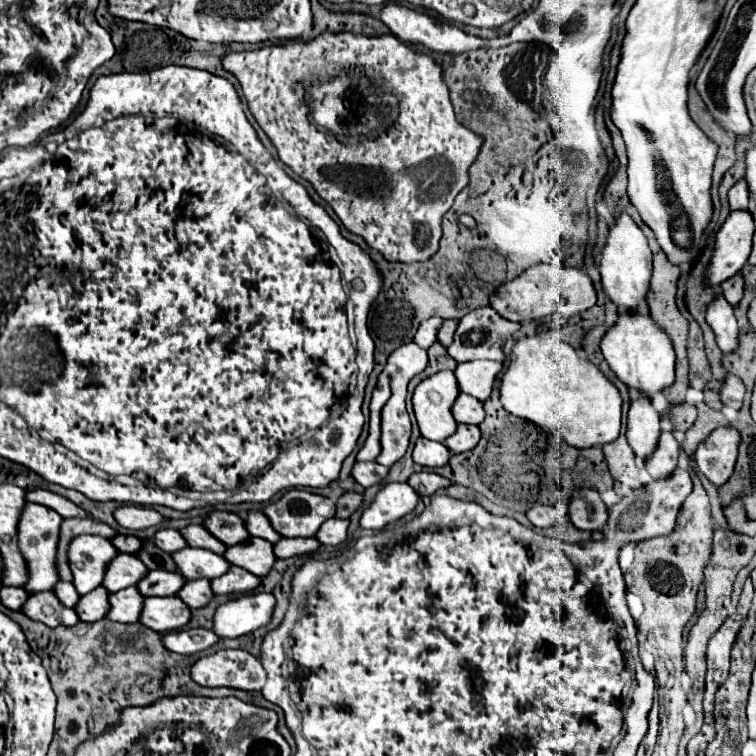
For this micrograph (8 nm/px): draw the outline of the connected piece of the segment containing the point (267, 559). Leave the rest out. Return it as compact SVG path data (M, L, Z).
M251 537L245 543L227 547L225 559L259 577L265 577L277 561L277 557L273 555L273 545L269 541L257 539L257 537Z

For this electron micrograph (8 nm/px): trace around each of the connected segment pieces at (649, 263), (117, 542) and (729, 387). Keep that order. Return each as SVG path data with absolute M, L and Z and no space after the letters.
M621 213L621 217L617 219L617 227L609 231L607 243L601 251L599 271L601 271L603 289L609 295L609 299L623 313L637 313L639 305L647 299L647 293L649 293L649 279L653 273L653 255L649 251L645 235L633 223L633 219L625 213Z
M117 535L117 537L111 539L111 543L113 543L113 545L117 547L117 551L121 551L121 553L139 553L141 547L143 547L143 541L141 541L139 537L135 537L135 535L129 535L129 537Z
M727 375L725 383L721 387L723 405L739 409L743 405L743 397L745 397L745 383L741 383L741 379L737 379L735 375Z

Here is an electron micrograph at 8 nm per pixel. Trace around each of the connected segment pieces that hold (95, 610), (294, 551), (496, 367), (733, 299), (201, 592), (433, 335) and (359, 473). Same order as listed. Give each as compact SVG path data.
M97 587L93 589L89 595L83 595L79 605L75 607L75 611L79 613L81 621L101 621L109 615L111 611L111 603L109 603L109 591L105 591L105 587Z
M311 537L311 539L281 539L275 543L275 555L279 559L289 559L295 555L311 555L321 547L321 543Z
M469 361L459 363L455 369L459 391L469 393L481 401L489 399L497 375L503 371L503 361Z
M737 273L731 279L727 279L727 281L721 283L721 291L723 291L725 299L731 305L737 305L741 301L741 297L743 297L743 285L745 285L745 281L743 281L743 275L741 273Z
M195 579L187 581L185 587L177 593L177 597L181 597L193 609L201 609L215 597L215 593L209 587L209 579Z
M427 319L427 321L419 327L419 331L417 331L417 335L415 335L413 341L415 341L419 347L429 349L429 347L437 341L437 331L441 329L441 325L443 325L443 319Z
M355 463L355 467L353 467L353 477L363 487L371 487L375 483L383 483L387 473L389 473L389 467L383 467L379 463Z

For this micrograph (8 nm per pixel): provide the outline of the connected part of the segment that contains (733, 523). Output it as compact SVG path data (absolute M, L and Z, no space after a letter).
M735 499L733 503L729 503L729 507L725 507L723 513L725 513L729 527L735 533L747 535L747 517L745 517L745 507L741 507L741 499Z

